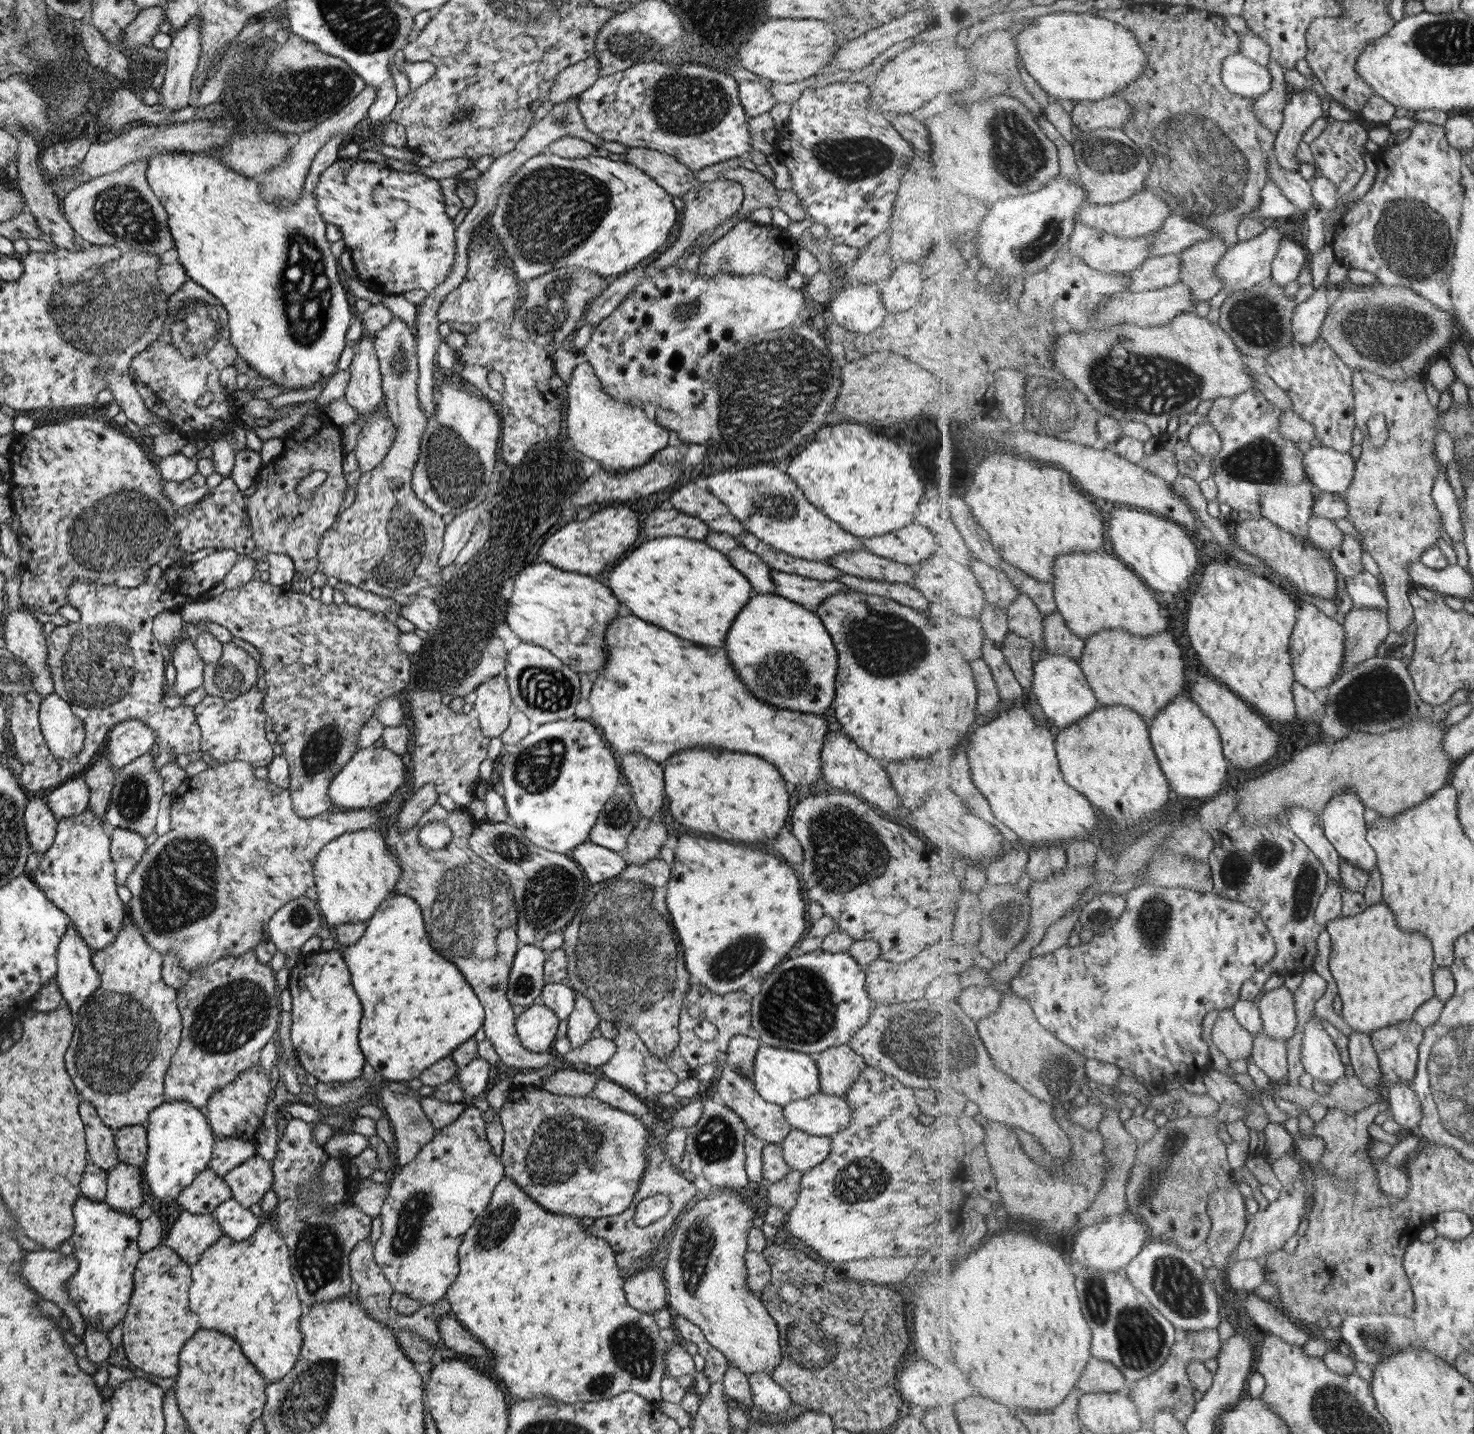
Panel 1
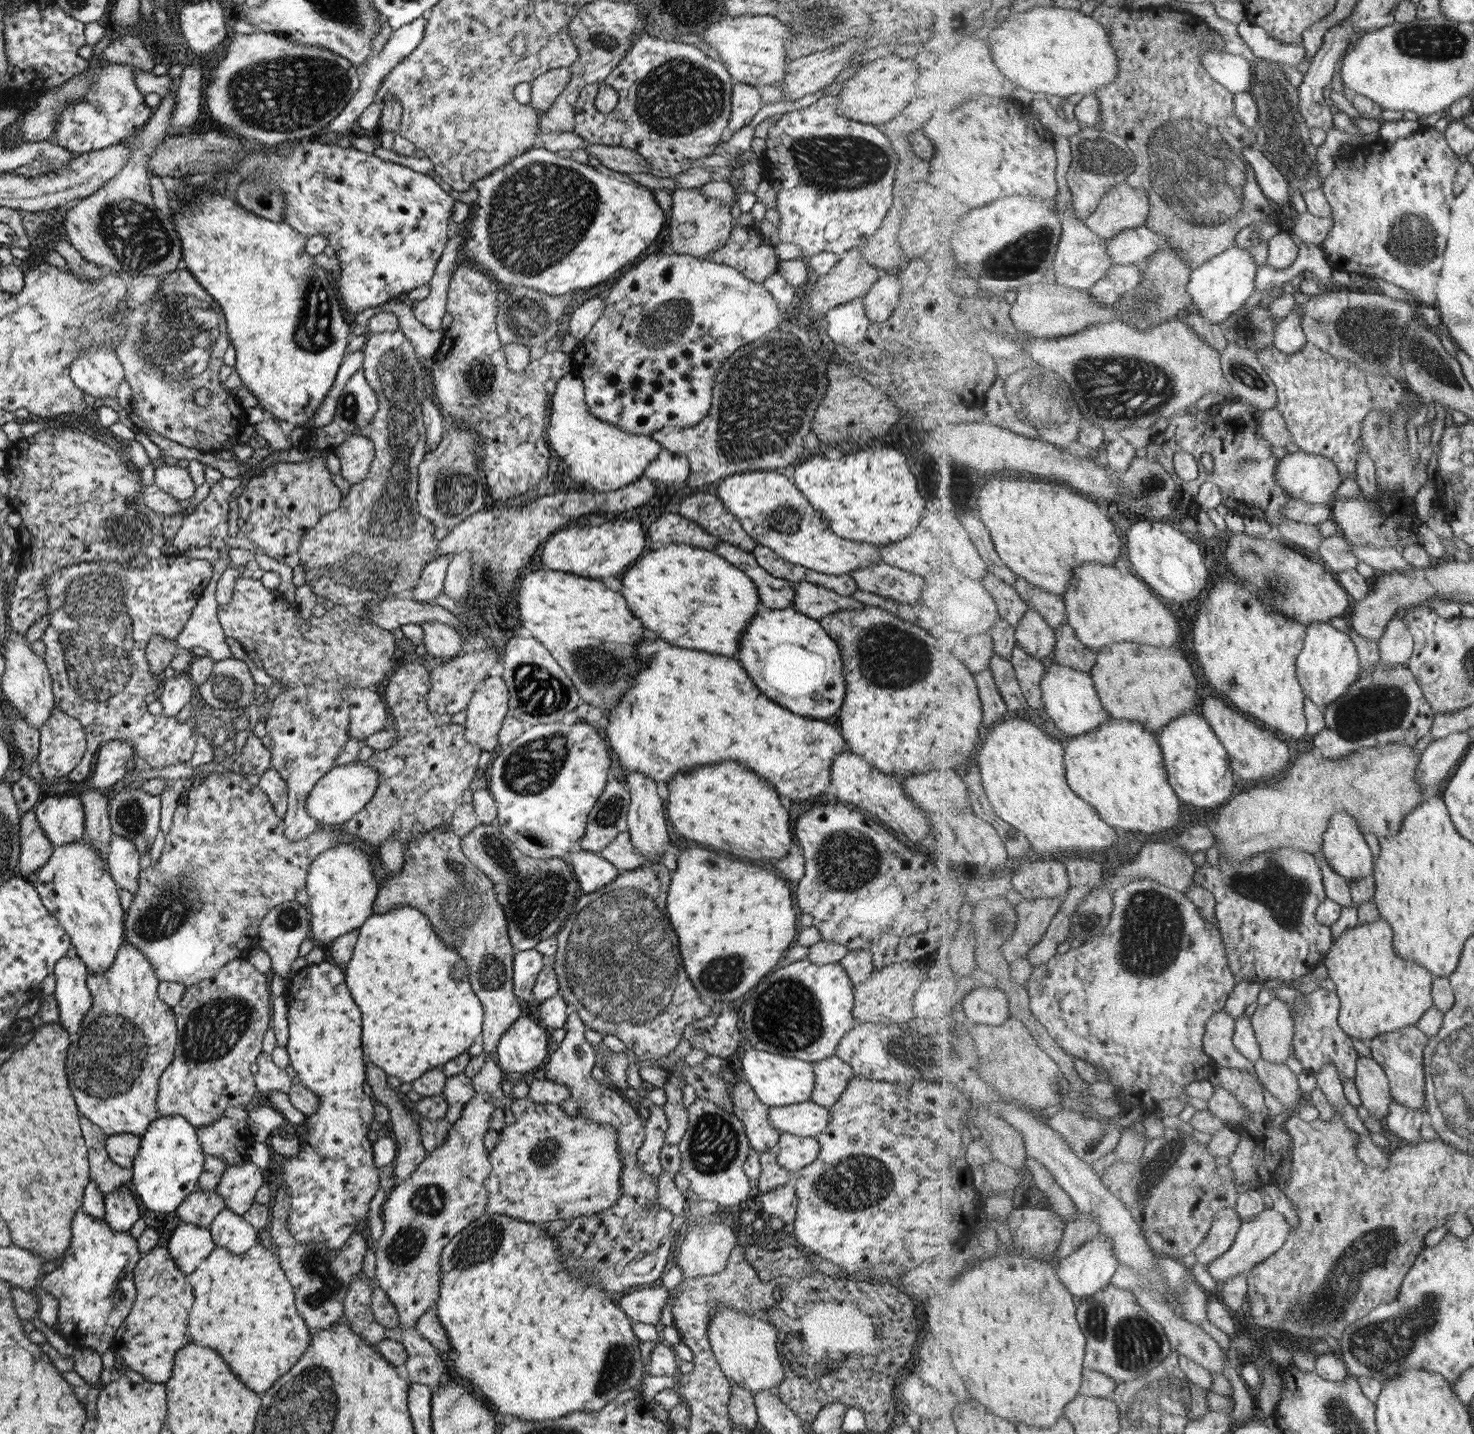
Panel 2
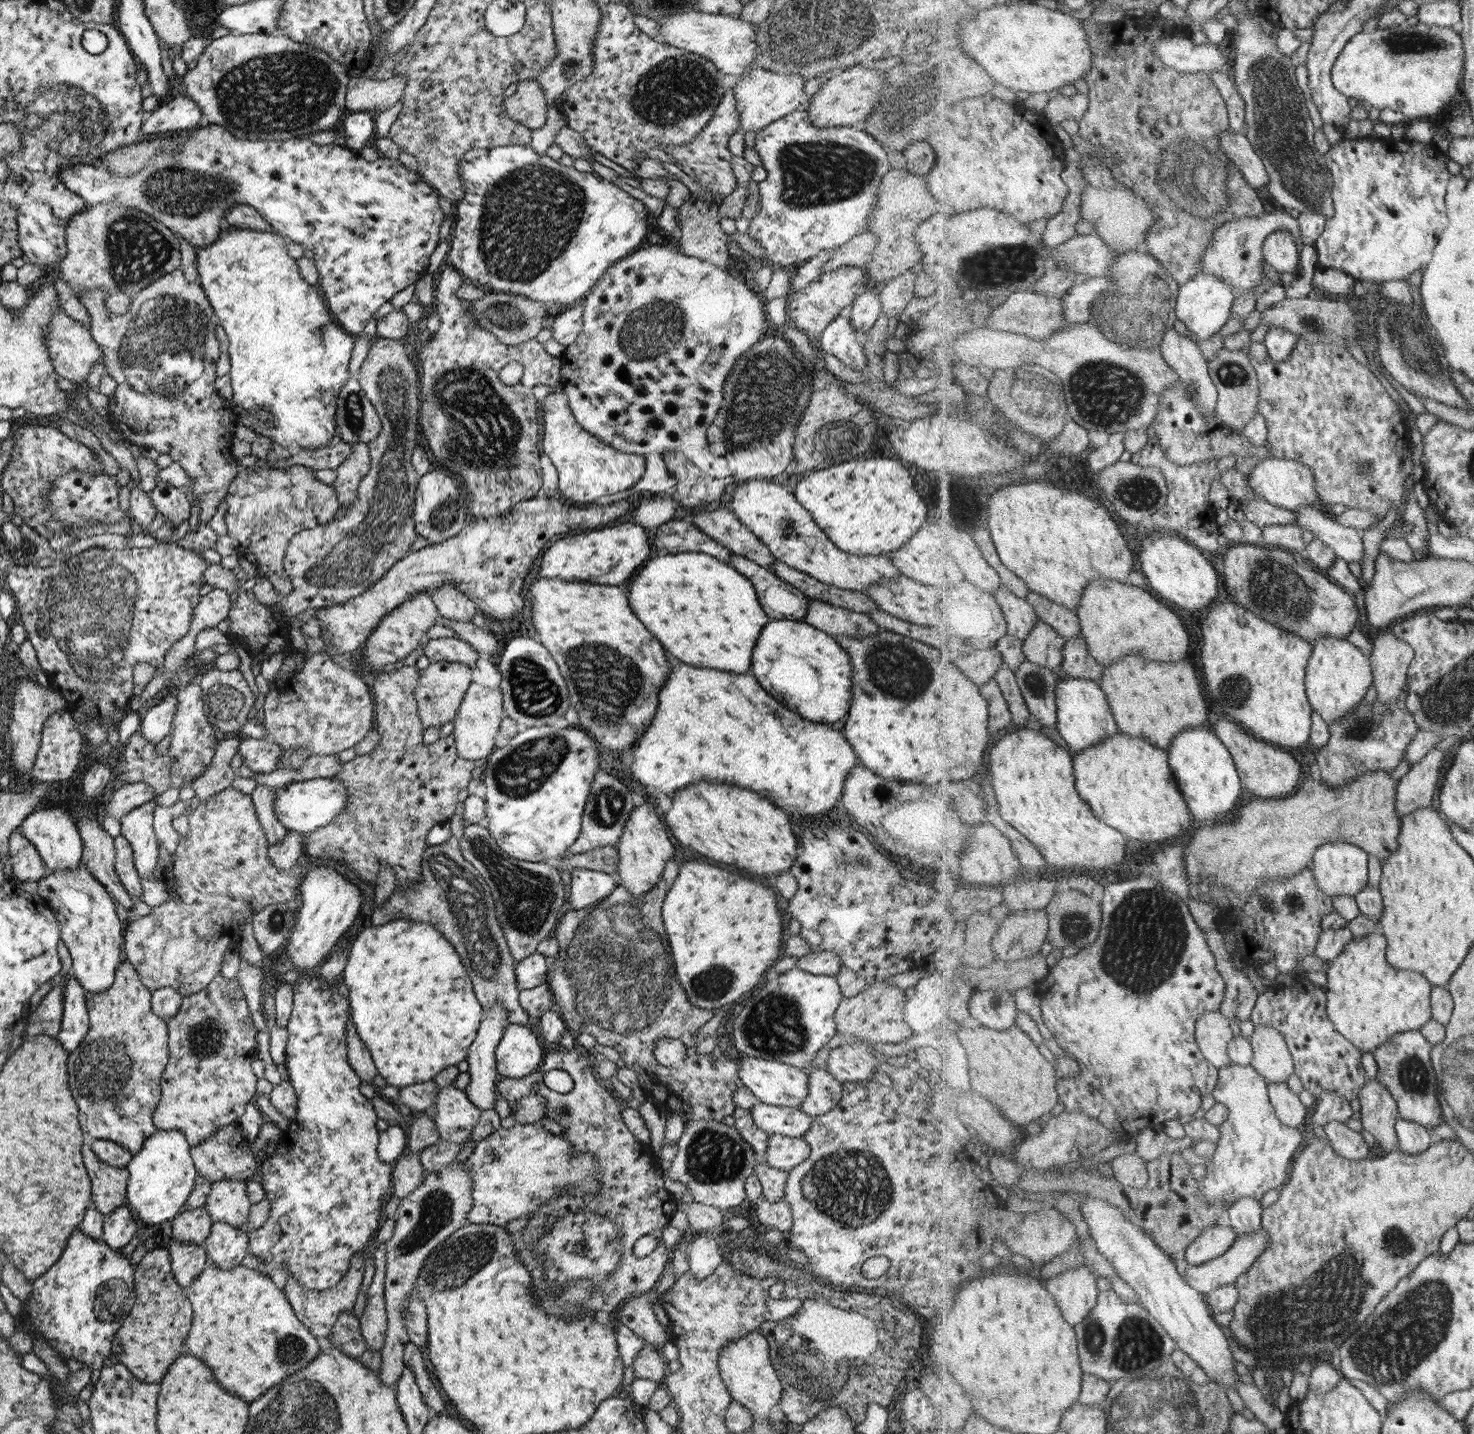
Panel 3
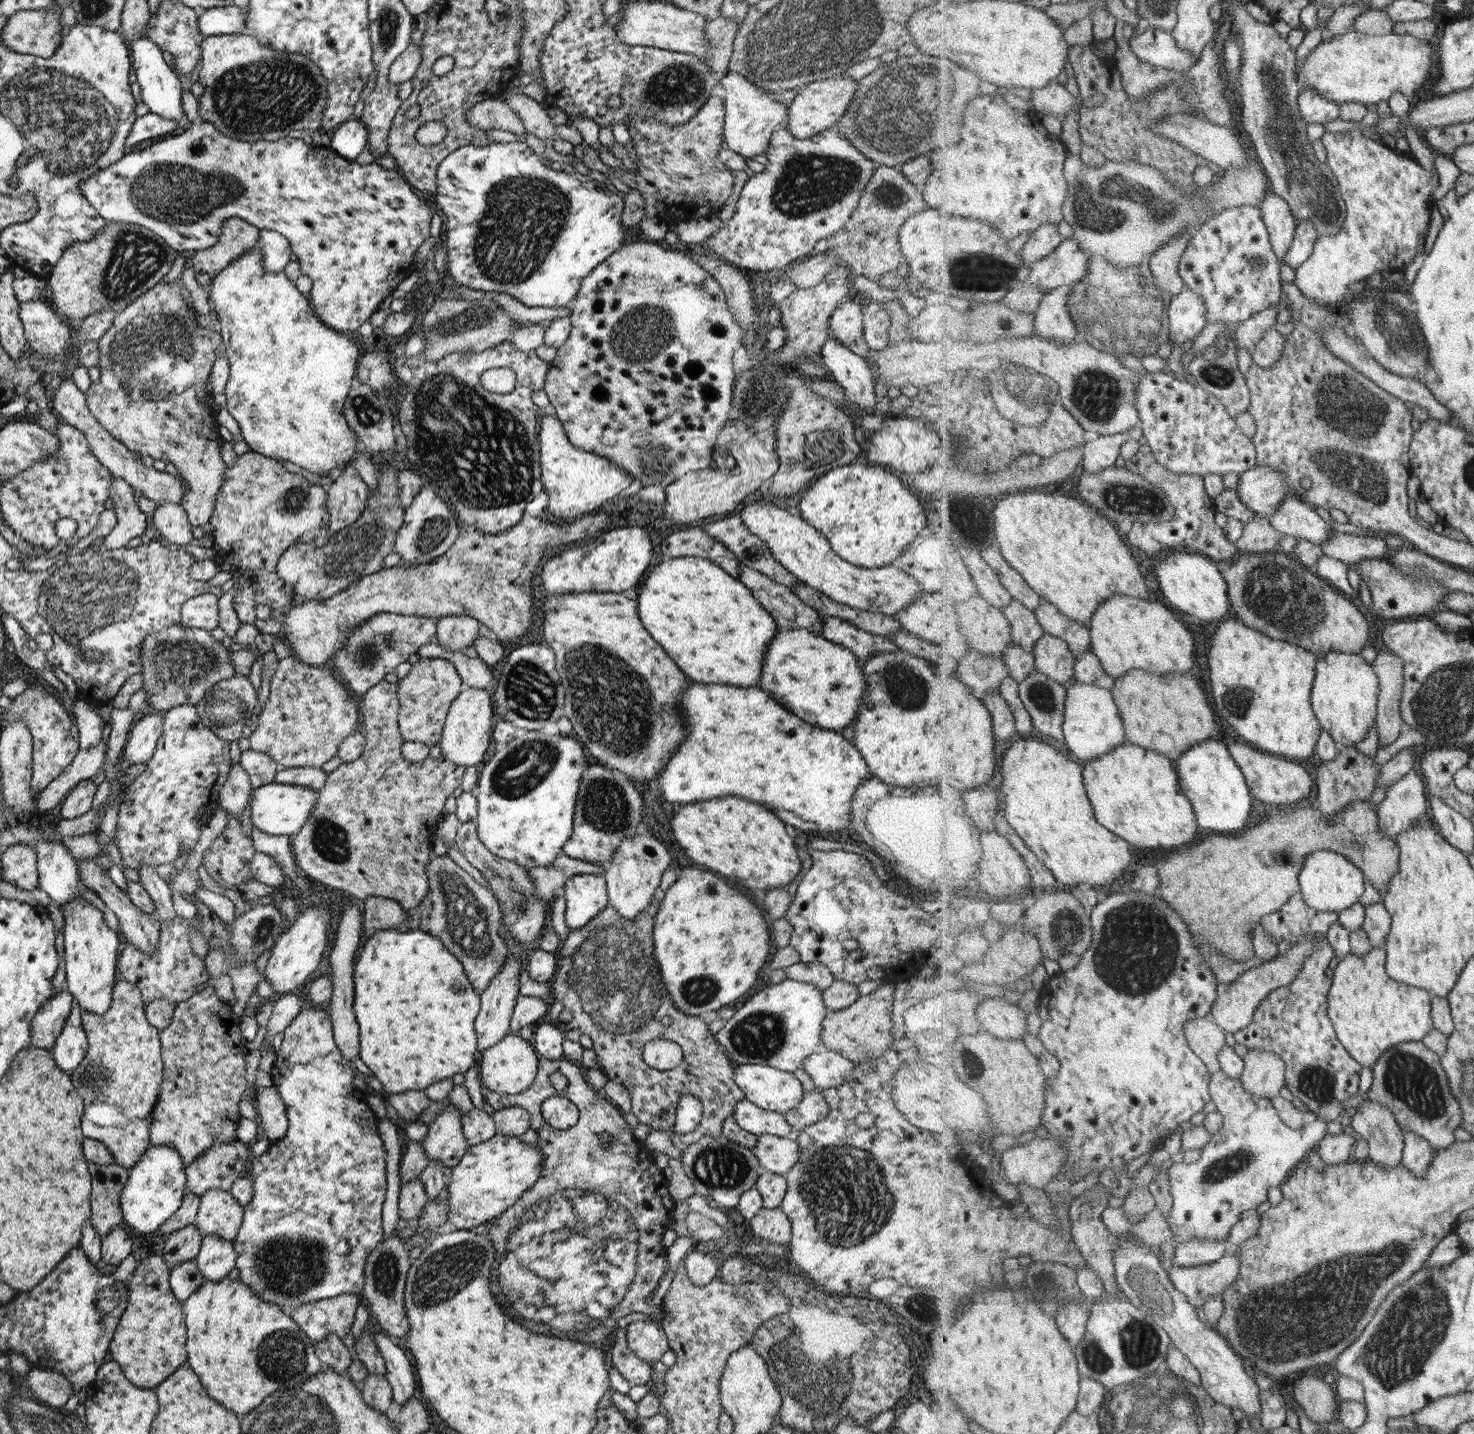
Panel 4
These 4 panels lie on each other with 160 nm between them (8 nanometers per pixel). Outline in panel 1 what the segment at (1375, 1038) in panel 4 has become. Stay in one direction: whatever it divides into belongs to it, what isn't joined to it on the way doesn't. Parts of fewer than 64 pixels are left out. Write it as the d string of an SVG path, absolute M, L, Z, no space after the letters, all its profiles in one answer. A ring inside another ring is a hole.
M1382 900L1377 904L1368 906L1358 915L1348 917L1339 916L1334 918L1332 921L1329 921L1327 925L1327 931L1330 933L1332 939L1330 967L1332 970L1332 975L1334 976L1337 984L1337 994L1340 997L1340 1000L1343 1002L1342 1017L1355 1032L1373 1034L1375 1031L1381 1030L1381 1028L1395 1026L1399 1023L1413 1020L1415 1014L1417 1014L1417 1009L1425 1004L1425 1002L1436 996L1436 990L1434 987L1434 971L1437 969L1437 966L1435 965L1436 960L1432 940L1425 933L1412 933L1404 931L1398 924L1398 916L1385 901Z

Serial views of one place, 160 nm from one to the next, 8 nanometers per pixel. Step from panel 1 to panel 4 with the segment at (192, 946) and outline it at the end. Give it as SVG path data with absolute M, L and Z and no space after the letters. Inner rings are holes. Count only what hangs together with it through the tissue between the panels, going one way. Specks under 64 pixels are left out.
M229 814L224 830L213 838L202 854L200 864L221 890L237 891L240 885L253 880L250 873L250 860L253 855L257 855L257 852L253 848L252 839L241 832L241 823L237 816ZM199 913L191 919L175 915L166 923L161 923L158 943L150 953L144 953L129 943L119 952L117 978L126 980L139 989L143 1006L160 998L169 999L173 1004L181 1003L195 992L199 984L208 980L203 959L195 955L189 945L190 928L196 928L197 932L202 933L202 918Z

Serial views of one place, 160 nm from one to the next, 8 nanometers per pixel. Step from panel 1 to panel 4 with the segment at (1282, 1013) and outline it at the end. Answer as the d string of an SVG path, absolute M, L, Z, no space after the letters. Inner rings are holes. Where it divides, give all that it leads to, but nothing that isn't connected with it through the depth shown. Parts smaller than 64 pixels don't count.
M1265 1049L1248 1051L1244 1057L1243 1088L1258 1097L1275 1098L1285 1087L1287 1063L1283 1057Z

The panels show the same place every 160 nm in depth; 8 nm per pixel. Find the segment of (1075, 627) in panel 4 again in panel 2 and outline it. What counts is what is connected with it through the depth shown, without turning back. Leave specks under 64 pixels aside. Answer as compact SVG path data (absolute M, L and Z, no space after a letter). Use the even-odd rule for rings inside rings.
M1023 577L1017 578L1014 582L1014 588L1027 602L1027 605L1030 608L1036 608L1055 630L1068 624L1067 605L1065 605L1064 596L1036 587Z

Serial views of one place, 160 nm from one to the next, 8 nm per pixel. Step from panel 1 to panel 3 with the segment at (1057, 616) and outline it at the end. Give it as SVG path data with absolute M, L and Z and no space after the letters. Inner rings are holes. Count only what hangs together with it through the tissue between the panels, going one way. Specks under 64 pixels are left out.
M1083 636L1067 640L1063 649L1063 673L1068 677L1101 681L1105 668L1090 653Z

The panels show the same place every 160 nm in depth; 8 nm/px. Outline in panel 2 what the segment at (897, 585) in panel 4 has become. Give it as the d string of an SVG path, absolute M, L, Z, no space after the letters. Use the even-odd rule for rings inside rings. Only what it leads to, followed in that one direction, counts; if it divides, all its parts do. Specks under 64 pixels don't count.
M779 470L732 474L719 480L712 490L724 505L725 510L739 521L741 529L753 540L753 543L771 549L785 562L803 566L811 572L839 576L850 575L853 570L867 568L880 561L878 548L861 544L861 542L843 540L835 536L833 532L829 532L822 518L814 511L807 499L803 498L797 487L781 475Z

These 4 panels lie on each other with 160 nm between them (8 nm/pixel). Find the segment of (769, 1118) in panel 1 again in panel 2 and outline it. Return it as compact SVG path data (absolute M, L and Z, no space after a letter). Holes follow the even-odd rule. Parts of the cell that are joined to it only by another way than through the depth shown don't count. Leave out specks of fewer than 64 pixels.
M736 1077L736 1080L730 1095L732 1113L742 1122L750 1149L759 1154L775 1149L780 1132L768 1123L768 1106L751 1092L751 1088L740 1077Z

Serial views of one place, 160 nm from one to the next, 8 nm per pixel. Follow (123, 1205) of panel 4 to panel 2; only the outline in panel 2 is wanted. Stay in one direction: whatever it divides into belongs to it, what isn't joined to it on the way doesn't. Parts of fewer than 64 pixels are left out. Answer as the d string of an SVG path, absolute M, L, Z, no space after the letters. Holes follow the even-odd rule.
M180 1114L158 1116L140 1136L139 1151L130 1168L133 1194L151 1212L173 1212L197 1186L203 1163L196 1128Z

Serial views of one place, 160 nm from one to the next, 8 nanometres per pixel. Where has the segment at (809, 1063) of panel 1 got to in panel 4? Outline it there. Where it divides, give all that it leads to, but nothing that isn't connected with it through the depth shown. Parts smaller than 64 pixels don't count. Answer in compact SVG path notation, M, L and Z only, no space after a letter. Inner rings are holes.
M762 1064L734 1066L732 1080L744 1098L763 1110L785 1113L797 1106L802 1090L792 1073Z

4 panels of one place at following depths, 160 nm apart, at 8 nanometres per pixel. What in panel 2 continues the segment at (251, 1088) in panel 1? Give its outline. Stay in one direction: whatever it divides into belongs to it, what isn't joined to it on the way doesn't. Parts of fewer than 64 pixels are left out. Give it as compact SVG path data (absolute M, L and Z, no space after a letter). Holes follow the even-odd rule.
M231 1105L211 1124L196 1130L204 1157L219 1157L226 1168L248 1160L248 1150L254 1138L248 1129L246 1105Z

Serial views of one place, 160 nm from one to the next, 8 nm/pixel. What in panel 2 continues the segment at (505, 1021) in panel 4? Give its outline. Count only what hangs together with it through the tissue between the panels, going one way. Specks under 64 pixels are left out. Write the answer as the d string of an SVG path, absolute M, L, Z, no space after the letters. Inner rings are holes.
M483 1054L486 1060L481 1071L471 1078L474 1095L462 1108L457 1120L452 1122L445 1142L429 1153L405 1179L395 1182L387 1198L381 1204L382 1234L374 1246L376 1286L385 1292L398 1314L397 1327L408 1327L436 1302L439 1292L439 1257L443 1247L462 1228L473 1224L484 1213L487 1204L487 1189L484 1180L490 1176L491 1164L483 1147L483 1134L495 1108L504 1102L501 1091L501 1070L496 1059Z

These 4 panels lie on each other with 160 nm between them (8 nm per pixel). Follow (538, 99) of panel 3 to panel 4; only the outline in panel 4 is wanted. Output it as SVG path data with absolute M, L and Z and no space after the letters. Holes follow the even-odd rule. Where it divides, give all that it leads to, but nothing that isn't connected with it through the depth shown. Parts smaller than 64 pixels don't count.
M485 99L476 102L467 109L465 122L479 130L502 130L520 136L518 141L523 142L521 134L524 133L523 124L511 112L510 106L502 99Z

